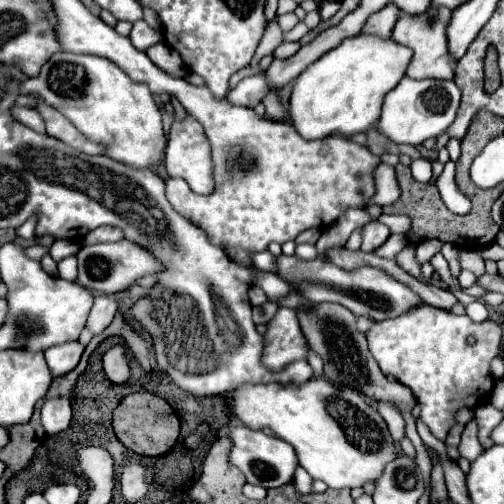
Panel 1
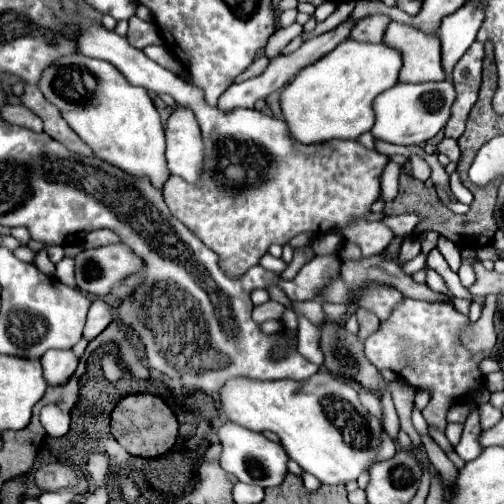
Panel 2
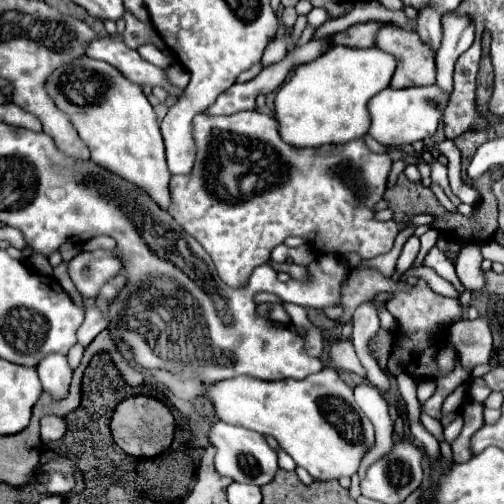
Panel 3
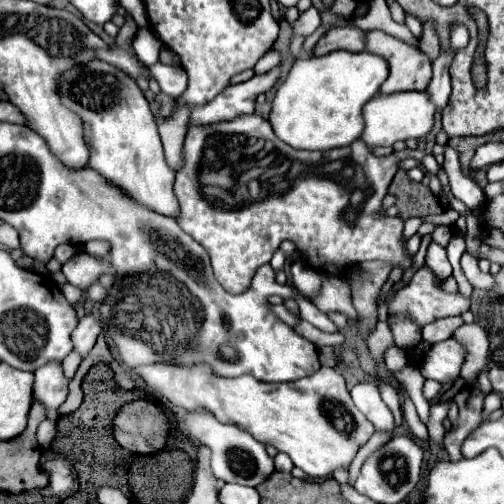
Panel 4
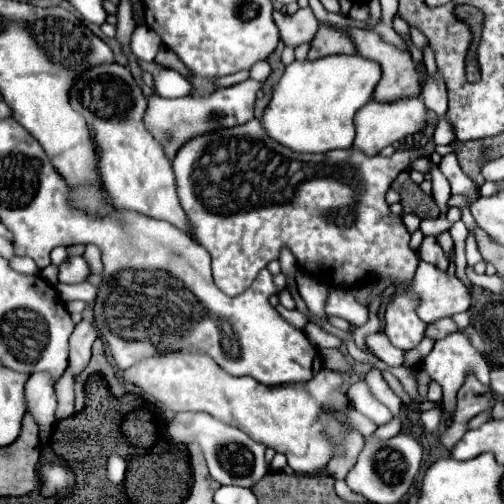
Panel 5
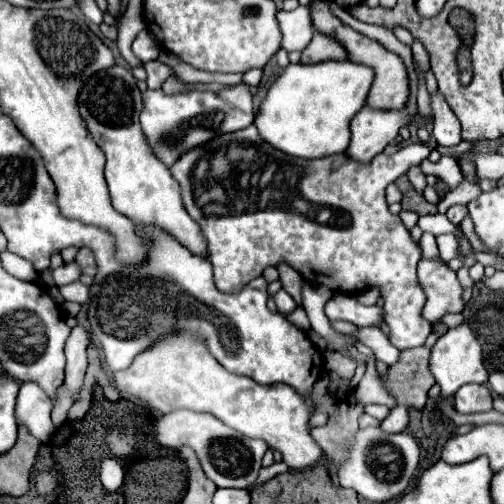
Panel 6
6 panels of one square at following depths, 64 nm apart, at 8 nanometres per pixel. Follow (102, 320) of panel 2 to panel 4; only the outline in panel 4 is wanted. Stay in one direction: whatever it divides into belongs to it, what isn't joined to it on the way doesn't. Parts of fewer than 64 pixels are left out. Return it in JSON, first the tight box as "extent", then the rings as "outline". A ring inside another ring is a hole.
{"extent":[72,316,102,358],"outline":[[[94,316],[80,318],[76,330],[72,332],[72,344],[74,344],[74,350],[80,354],[80,358],[86,358],[90,354],[100,332],[102,332],[102,326]]]}

